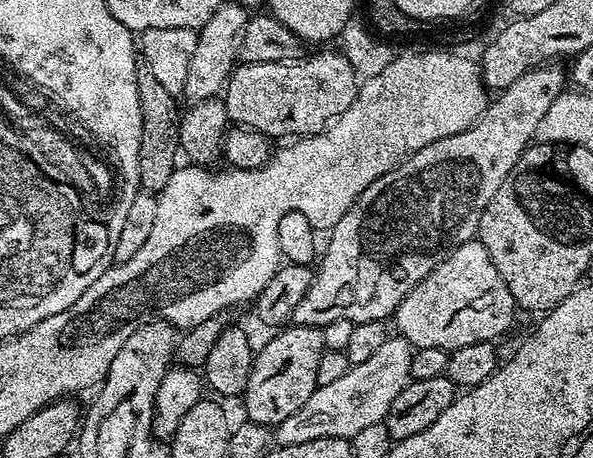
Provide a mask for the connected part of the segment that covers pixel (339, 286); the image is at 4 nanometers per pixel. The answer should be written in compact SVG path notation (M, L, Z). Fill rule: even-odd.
M552 61L526 71L517 77L517 81L513 81L513 85L502 88L496 94L499 95L496 99L494 96L488 102L472 127L425 145L425 149L419 149L392 171L377 177L377 181L373 181L373 185L369 185L369 189L357 197L345 217L341 217L341 221L330 228L331 240L324 251L322 248L309 293L305 293L297 309L293 309L290 322L297 327L323 328L329 325L329 321L342 319L352 319L355 324L378 319L390 320L404 297L436 267L451 248L467 243L478 234L485 206L489 205L521 153L532 146L539 133L541 117L549 113L549 105L553 105L553 101L557 101L557 97L565 90L569 75L559 66L558 62Z

